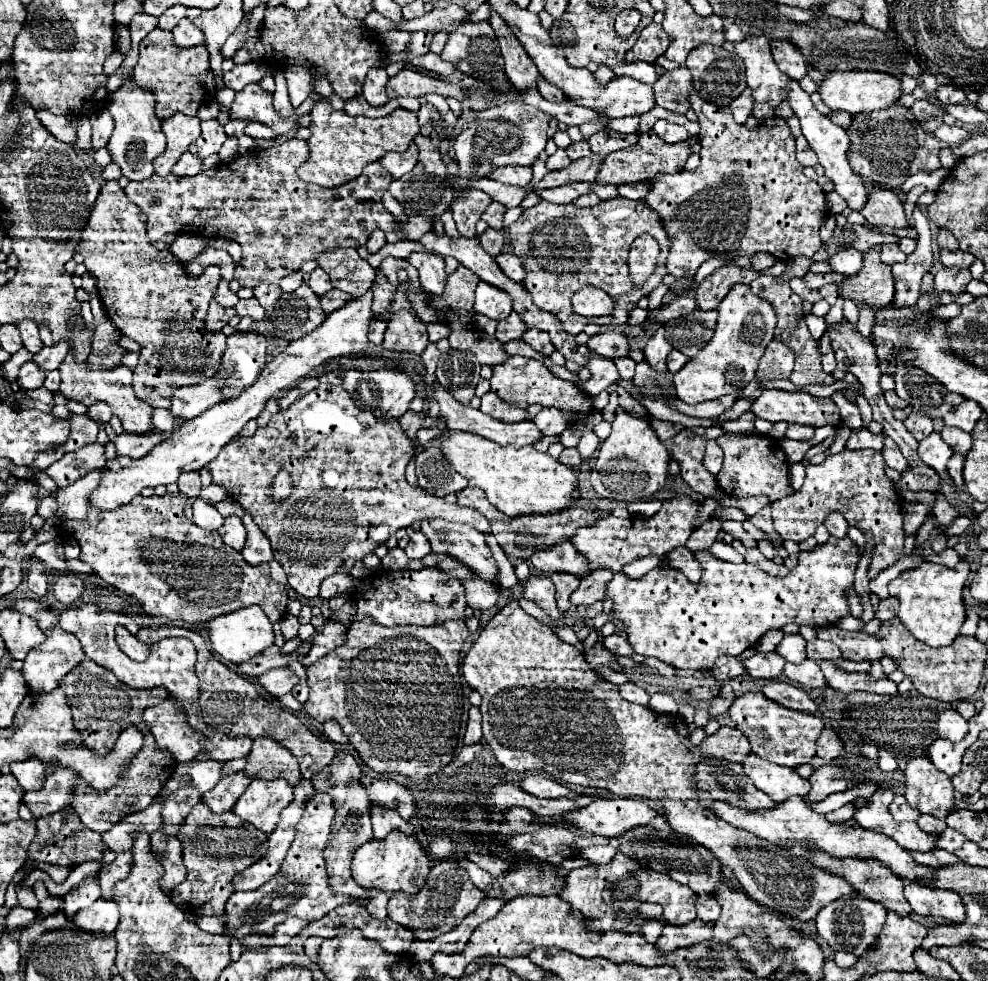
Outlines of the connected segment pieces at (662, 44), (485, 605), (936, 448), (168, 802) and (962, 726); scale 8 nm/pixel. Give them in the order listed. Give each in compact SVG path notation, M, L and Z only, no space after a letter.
M648 26L640 32L640 40L634 44L632 50L628 50L628 56L624 58L626 64L632 62L654 62L658 56L662 56L668 50L668 40L664 40L662 26Z
M468 578L468 580L460 580L460 582L464 584L466 604L474 610L488 610L500 598L500 590L480 578Z
M932 432L928 438L924 438L920 442L918 456L920 456L920 460L924 464L928 464L930 468L934 468L938 474L942 474L946 470L946 462L952 456L952 448L940 438L938 432Z
M190 782L188 786L180 788L180 792L164 792L162 788L156 800L164 800L164 808L160 814L162 816L160 832L166 836L176 836L180 824L184 824L190 810L200 802L200 792Z
M952 708L944 710L938 716L938 734L950 742L960 742L968 732L968 722Z

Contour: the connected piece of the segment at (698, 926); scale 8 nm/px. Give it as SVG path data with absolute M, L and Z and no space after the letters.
M696 918L694 922L684 924L684 926L666 924L660 938L654 942L654 948L658 948L660 954L668 954L668 952L674 952L676 948L692 946L710 938L712 938L712 926Z

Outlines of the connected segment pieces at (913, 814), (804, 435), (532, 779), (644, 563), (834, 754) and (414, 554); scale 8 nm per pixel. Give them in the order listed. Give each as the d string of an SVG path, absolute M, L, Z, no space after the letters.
M896 796L894 802L890 804L890 814L894 816L896 822L904 822L904 820L918 820L920 812L916 812L914 808L908 806L904 796Z
M790 424L786 430L786 438L790 440L810 440L812 434L814 434L814 428L800 426L800 424Z
M530 774L520 782L520 788L528 794L534 794L538 798L576 798L578 794L570 790L568 786L558 784L552 778L546 778L542 774Z
M648 556L648 558L638 558L634 562L630 562L628 566L622 568L622 574L626 574L628 578L642 578L646 572L650 572L652 568L656 568L662 560L658 556Z
M826 726L818 738L818 756L824 760L834 760L842 754L842 750L844 750L842 740L830 726Z
M414 532L410 536L410 542L404 548L404 552L408 558L424 558L426 554L430 554L430 544L422 532Z

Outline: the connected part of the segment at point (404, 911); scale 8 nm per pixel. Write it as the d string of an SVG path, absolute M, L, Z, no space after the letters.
M442 860L430 868L428 880L416 896L406 898L406 894L402 892L396 892L390 896L388 918L412 932L418 932L420 940L432 940L436 938L436 934L446 934L454 930L470 912L476 910L482 898L484 898L484 892L472 884L468 872L458 862Z

